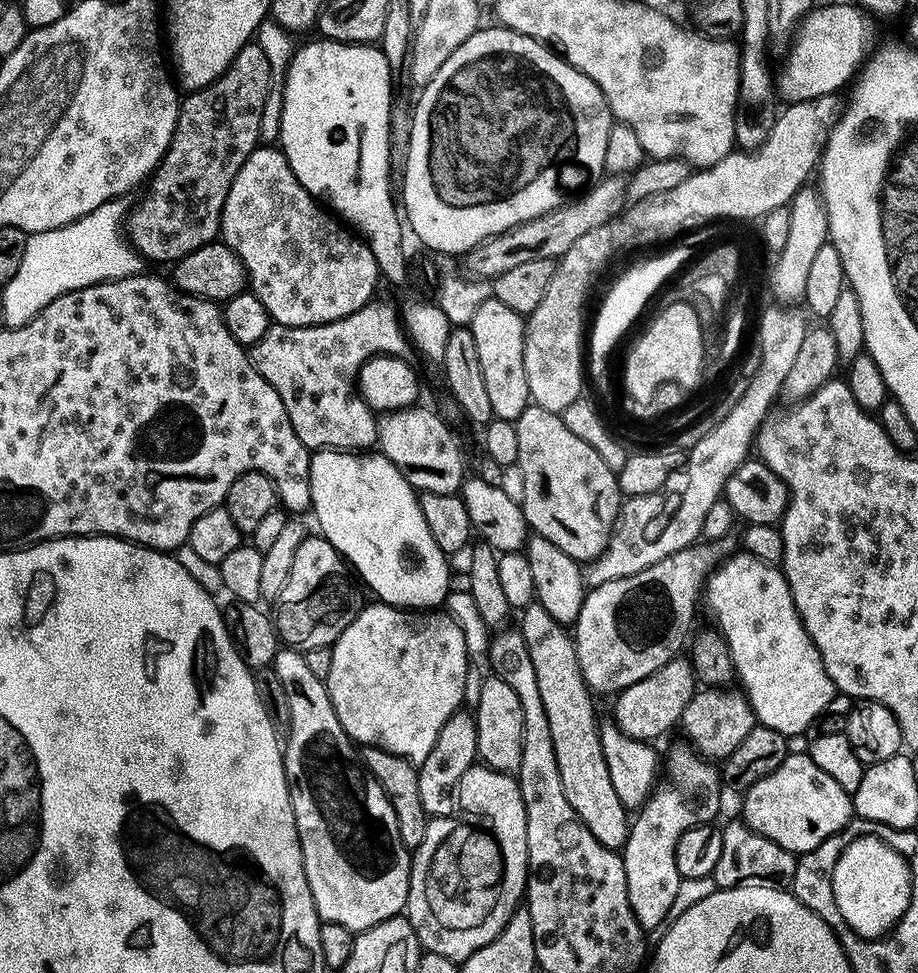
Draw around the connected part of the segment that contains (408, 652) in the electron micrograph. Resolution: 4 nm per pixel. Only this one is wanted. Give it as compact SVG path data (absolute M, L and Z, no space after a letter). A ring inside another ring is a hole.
M383 602L365 603L364 609L346 626L346 630L335 644L331 645L333 661L330 665L329 676L326 679L330 702L338 714L338 722L346 730L348 737L360 746L371 746L373 748L383 748L385 752L396 752L402 758L406 758L414 765L426 762L426 754L430 754L430 746L438 738L438 730L446 726L446 722L454 713L461 711L464 704L464 687L466 686L466 674L470 667L470 657L466 650L466 638L462 638L462 630L458 622L448 615L444 610L405 610L397 608L394 604Z

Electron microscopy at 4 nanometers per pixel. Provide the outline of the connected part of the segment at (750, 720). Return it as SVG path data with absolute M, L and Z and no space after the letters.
M701 687L690 698L686 710L680 715L680 724L687 739L701 756L713 761L722 762L742 743L742 738L750 734L758 721L743 691L735 687Z

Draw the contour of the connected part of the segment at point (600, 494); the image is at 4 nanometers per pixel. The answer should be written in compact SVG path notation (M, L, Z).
M530 406L514 423L518 430L516 464L520 468L520 484L524 487L522 507L529 529L535 535L554 542L558 550L570 554L570 558L578 562L596 560L606 550L616 519L620 516L622 493L617 473L612 472L610 466L598 458L596 451L578 438L578 434L570 431L561 413Z

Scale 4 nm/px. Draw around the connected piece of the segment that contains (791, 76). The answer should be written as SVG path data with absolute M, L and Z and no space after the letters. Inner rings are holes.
M852 4L813 7L791 37L792 49L788 52L788 61L780 74L778 72L779 99L788 104L797 104L803 100L839 93L839 88L844 83L847 85L859 73L870 55L868 43L872 40L871 22L869 13L857 5L856 8Z

